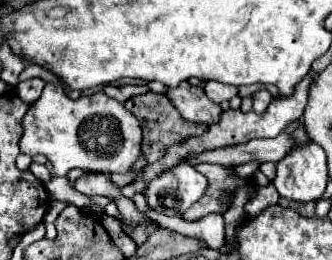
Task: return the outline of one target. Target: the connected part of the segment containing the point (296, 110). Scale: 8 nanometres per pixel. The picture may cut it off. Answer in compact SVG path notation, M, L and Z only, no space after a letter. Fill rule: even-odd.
M307 74L297 86L295 86L295 92L291 96L285 96L285 98L275 98L269 108L263 112L263 114L257 114L257 112L241 112L241 110L225 110L221 112L221 118L199 138L189 138L187 142L183 144L175 144L167 150L167 154L157 160L155 164L147 164L143 168L143 176L141 180L153 180L161 170L177 164L181 158L189 156L189 154L195 154L195 152L201 152L201 150L209 150L209 148L221 148L221 146L231 146L231 144L243 144L243 142L249 142L253 138L275 138L277 134L281 134L291 122L295 120L301 120L303 118L303 112L305 112L305 106L307 106L307 100L309 100L309 88L315 80L315 74Z

